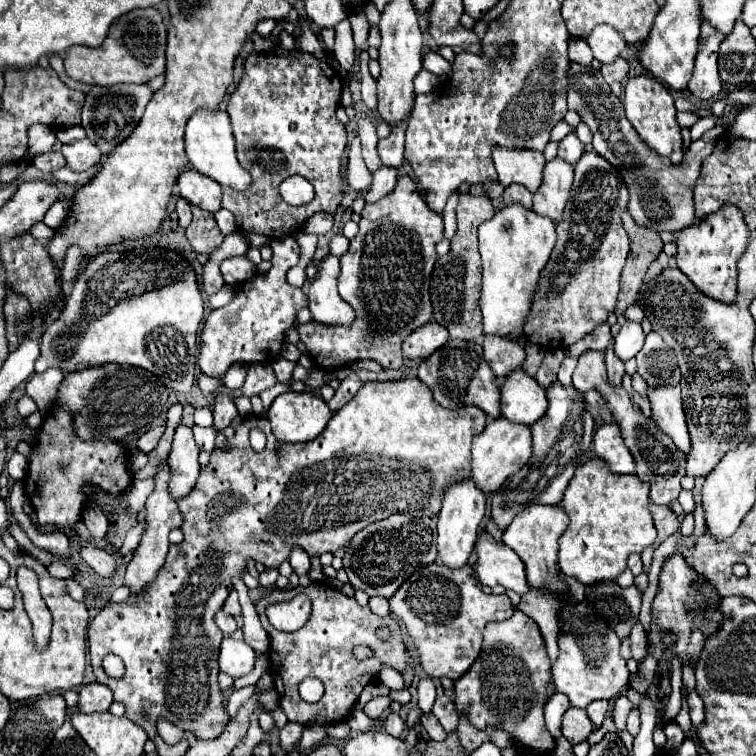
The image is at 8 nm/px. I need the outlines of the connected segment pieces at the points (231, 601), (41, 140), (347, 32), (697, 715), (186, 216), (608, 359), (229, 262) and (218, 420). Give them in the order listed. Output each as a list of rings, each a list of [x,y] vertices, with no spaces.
[[[233,589],[231,593],[229,593],[229,599],[225,601],[225,607],[223,607],[229,615],[233,615],[233,617],[237,617],[237,615],[241,615],[241,605],[239,605],[239,597],[237,597],[237,591]]]
[[[47,125],[29,127],[29,153],[31,155],[49,153],[53,149],[55,141],[57,141],[57,137],[51,127],[47,127]]]
[[[341,21],[335,25],[335,49],[333,49],[335,59],[343,69],[351,69],[355,61],[355,45],[353,45],[353,35],[351,35],[351,25],[349,21]]]
[[[689,693],[689,711],[695,727],[705,725],[705,707],[703,707],[703,699],[697,693]]]
[[[175,197],[175,211],[179,215],[179,225],[187,227],[191,223],[191,205],[183,197]]]
[[[613,343],[605,349],[605,363],[607,363],[607,375],[609,375],[609,385],[611,387],[621,387],[621,379],[625,375],[623,363],[613,355]]]
[[[229,257],[221,263],[221,273],[225,283],[229,285],[239,285],[245,279],[251,279],[255,275],[257,267],[247,259],[247,257]]]
[[[221,393],[221,395],[215,397],[213,417],[215,417],[215,423],[213,425],[217,429],[225,429],[231,423],[231,419],[239,417],[239,411],[237,411],[237,407],[235,407],[235,403],[233,403],[233,399],[229,395]]]

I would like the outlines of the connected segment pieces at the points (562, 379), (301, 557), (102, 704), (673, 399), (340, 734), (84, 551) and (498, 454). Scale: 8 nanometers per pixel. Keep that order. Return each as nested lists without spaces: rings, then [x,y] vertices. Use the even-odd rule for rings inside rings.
[[[564,359],[558,372],[558,381],[564,386],[572,385],[572,376],[577,365],[577,359]]]
[[[295,547],[295,549],[293,549],[293,555],[291,555],[291,559],[289,559],[289,563],[291,563],[293,571],[295,571],[299,577],[303,577],[303,575],[309,573],[311,557],[309,557],[305,551],[301,551],[299,547]]]
[[[101,683],[81,685],[79,703],[77,703],[77,709],[81,713],[107,711],[111,703],[113,703],[113,695],[111,695],[111,689],[107,685],[101,685]]]
[[[657,387],[649,389],[649,401],[653,411],[653,421],[657,427],[673,439],[677,449],[685,455],[691,453],[691,437],[681,405],[681,389],[679,387]]]
[[[339,721],[339,723],[331,723],[327,725],[327,735],[333,739],[347,739],[351,733],[351,727],[347,725],[347,721]]]
[[[81,543],[79,545],[81,557],[93,567],[93,571],[101,577],[113,577],[117,569],[117,553],[107,553],[101,547],[95,547],[95,543]]]
[[[497,417],[497,419],[489,421],[485,425],[483,433],[479,433],[473,439],[473,471],[471,471],[473,481],[485,493],[497,491],[511,475],[515,475],[521,467],[525,467],[529,463],[531,449],[533,449],[531,427],[513,423],[505,417]]]

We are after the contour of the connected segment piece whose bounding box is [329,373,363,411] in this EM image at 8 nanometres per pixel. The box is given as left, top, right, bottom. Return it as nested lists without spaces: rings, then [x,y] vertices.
[[[349,373],[349,375],[341,381],[341,385],[339,385],[339,389],[335,391],[333,399],[329,401],[329,409],[331,409],[331,411],[337,411],[341,405],[345,405],[345,403],[359,391],[361,385],[363,385],[363,383],[361,383],[361,379],[357,377],[357,373]]]

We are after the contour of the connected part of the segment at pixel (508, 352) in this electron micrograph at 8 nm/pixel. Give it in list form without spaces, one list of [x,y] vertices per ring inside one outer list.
[[[485,335],[483,337],[483,357],[487,365],[493,369],[497,379],[503,379],[509,371],[515,371],[521,367],[525,359],[525,351],[515,341],[497,337],[497,335]]]

